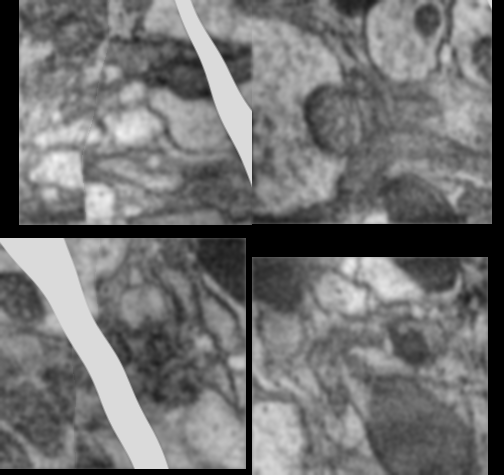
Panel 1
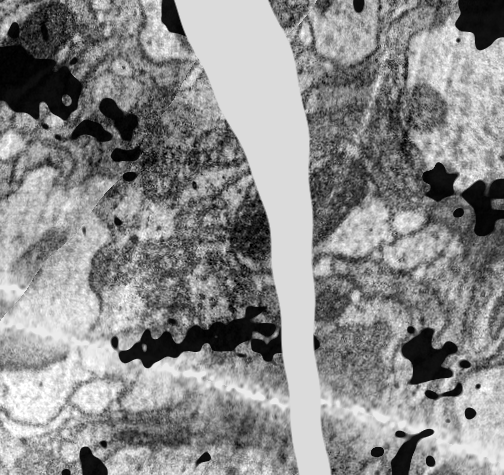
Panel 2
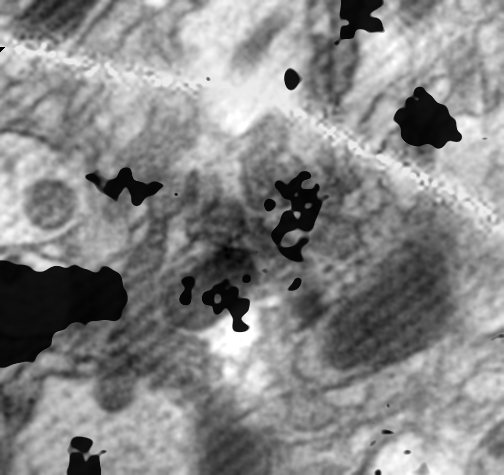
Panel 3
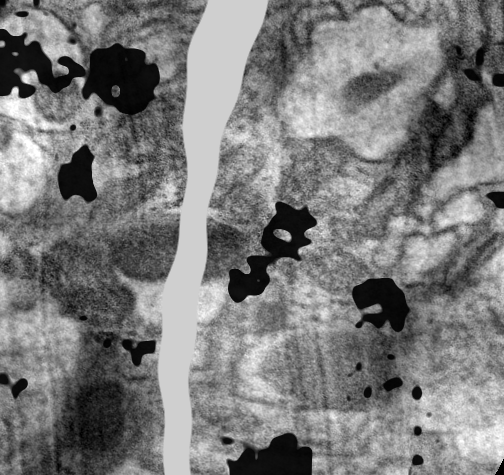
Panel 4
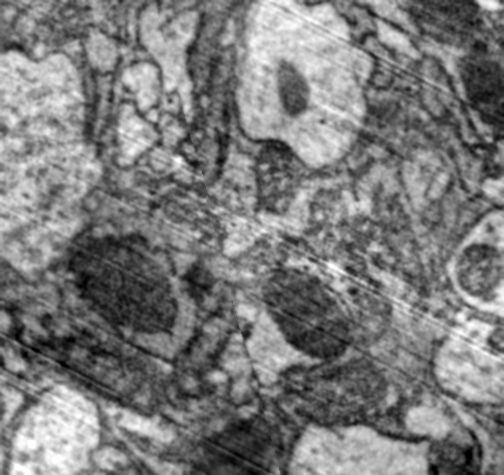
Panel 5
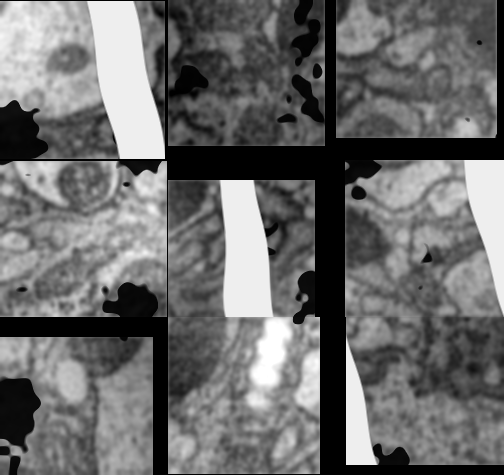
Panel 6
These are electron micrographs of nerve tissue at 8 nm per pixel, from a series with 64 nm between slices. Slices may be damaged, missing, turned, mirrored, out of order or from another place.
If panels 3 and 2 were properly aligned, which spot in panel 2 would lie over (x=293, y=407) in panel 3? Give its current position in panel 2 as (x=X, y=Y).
(x=436, y=285)

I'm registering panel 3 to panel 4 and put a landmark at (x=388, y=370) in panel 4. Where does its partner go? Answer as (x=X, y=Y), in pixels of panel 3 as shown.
(x=426, y=300)

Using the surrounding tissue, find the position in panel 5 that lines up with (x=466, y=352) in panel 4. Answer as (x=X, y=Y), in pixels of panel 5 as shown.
(x=29, y=174)

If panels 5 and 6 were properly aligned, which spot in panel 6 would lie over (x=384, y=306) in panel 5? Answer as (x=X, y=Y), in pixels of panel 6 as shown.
(x=141, y=271)

